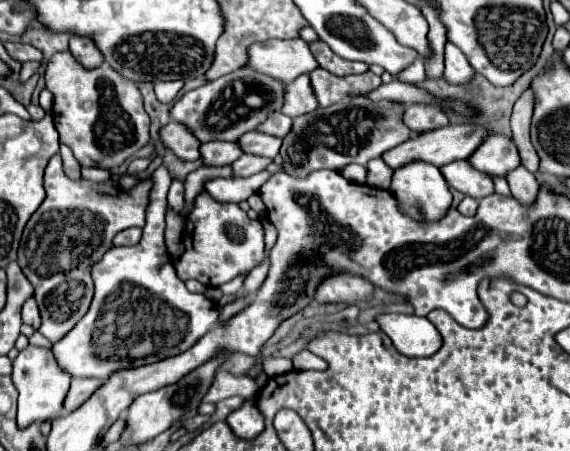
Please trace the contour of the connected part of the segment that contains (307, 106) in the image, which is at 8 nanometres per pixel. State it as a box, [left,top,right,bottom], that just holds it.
[283,75,317,117]

